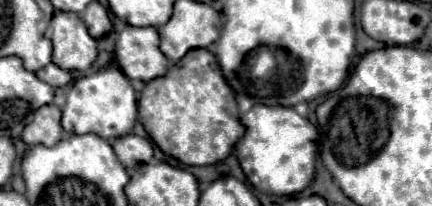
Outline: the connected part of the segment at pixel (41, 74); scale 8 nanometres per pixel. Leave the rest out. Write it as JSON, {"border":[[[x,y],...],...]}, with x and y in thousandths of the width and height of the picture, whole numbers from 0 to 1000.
{"border":[[[111,311],[111,320],[102,320],[102,330],[93,330],[88,350],[83,350],[83,369],[93,379],[93,388],[102,388],[102,398],[111,398],[116,417],[153,417],[157,398],[162,398],[162,350],[153,350],[153,340],[139,340],[130,311]]]}

